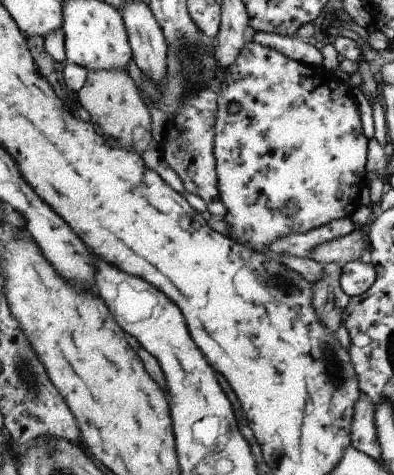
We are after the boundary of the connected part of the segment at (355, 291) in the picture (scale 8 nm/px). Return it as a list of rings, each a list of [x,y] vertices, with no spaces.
[[[368,259],[350,262],[344,267],[343,288],[352,297],[369,292],[377,282],[377,267]]]

